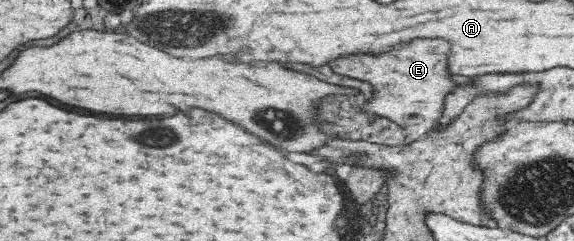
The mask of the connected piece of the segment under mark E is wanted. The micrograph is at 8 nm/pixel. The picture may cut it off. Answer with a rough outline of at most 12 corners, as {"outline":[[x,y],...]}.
{"outline":[[443,40],[331,62],[371,82],[367,111],[413,144],[440,124],[459,84]]}

